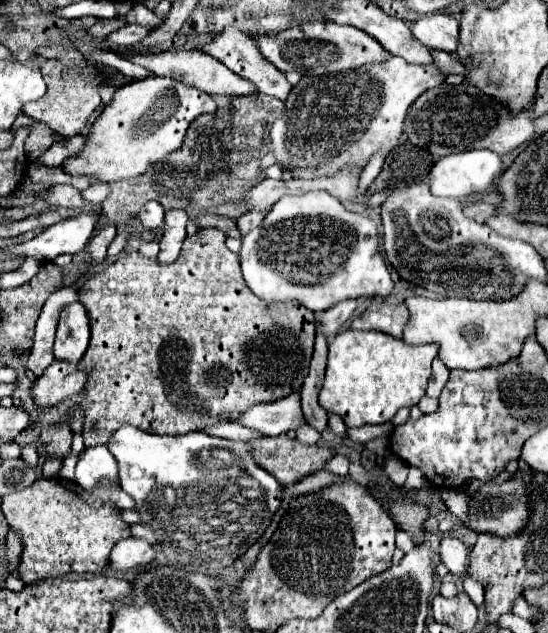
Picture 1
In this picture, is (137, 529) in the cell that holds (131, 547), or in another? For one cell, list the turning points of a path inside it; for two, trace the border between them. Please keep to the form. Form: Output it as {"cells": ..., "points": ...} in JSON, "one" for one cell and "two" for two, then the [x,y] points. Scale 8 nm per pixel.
{"cells":"two","points":[[132,537],[148,540],[148,542],[155,545]]}

